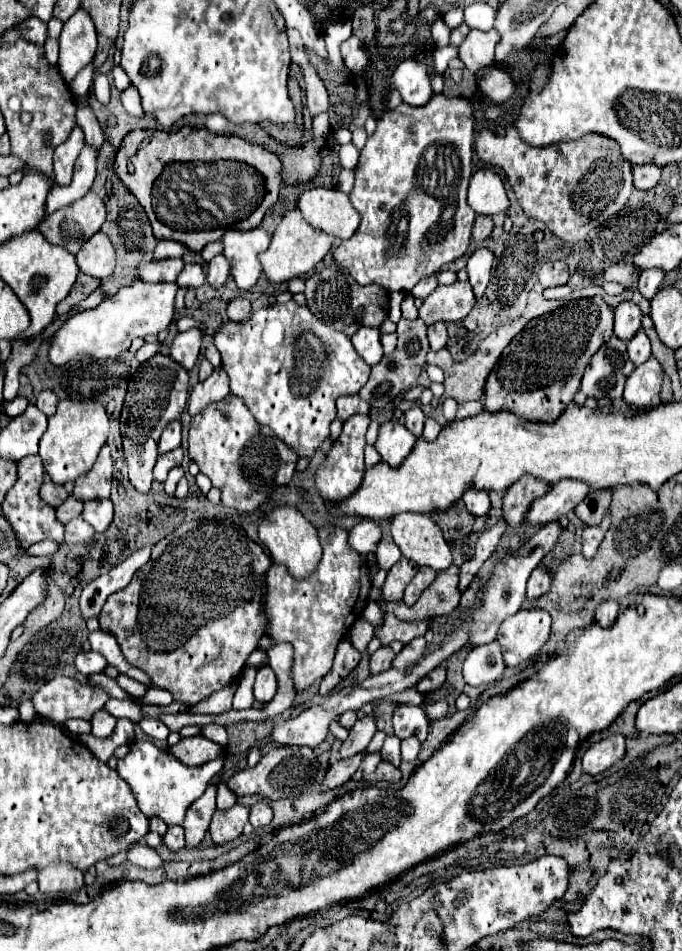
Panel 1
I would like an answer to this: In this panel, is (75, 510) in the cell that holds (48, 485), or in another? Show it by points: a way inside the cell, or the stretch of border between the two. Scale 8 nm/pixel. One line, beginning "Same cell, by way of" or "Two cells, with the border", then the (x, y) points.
Two cells, with the border (55, 508), (59, 507), (61, 503), (66, 502), (66, 500), (70, 498), (71, 495)

